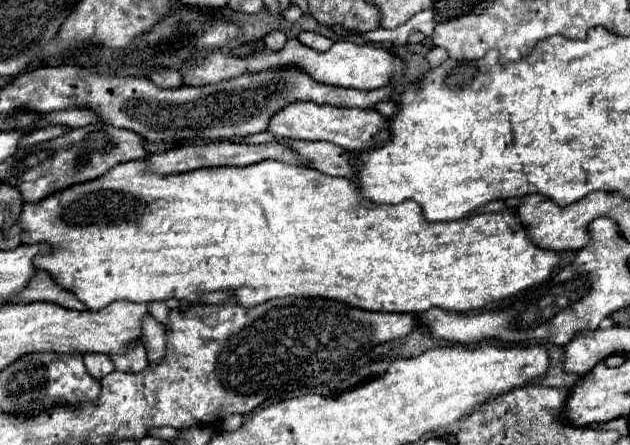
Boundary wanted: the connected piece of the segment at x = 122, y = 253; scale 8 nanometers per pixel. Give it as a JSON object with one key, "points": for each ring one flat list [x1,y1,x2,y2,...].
{"points":[[143,160,125,162,119,166,113,166,107,174,103,174,97,180,83,182,79,186,71,186,71,190,63,190,63,194,55,194,55,198,47,198,47,202,41,202,39,206,23,206,19,224,23,226,23,244,31,242,51,242,51,246,59,246,55,254,49,254,47,258,39,258,35,266,39,270,47,270,59,284,67,290,71,290,89,310,105,308,107,304,115,300,129,300,129,302,151,302,151,300,167,300,167,298,185,298,191,304,201,302,223,302,229,296,237,296,239,304,243,306,255,306,263,304,271,298,285,298,285,296,321,296,321,298,333,298,343,300,347,304,375,310,375,312,411,312,421,314,429,308,441,308,447,312,475,312,485,308,491,302,505,300,509,296,515,296,521,290,527,290,529,286,537,286,545,282,553,268,561,262,559,252,539,248,529,236,519,220,517,212,509,208,503,200,491,202,487,206,481,206,473,212,473,216,467,216,457,222,427,222,417,202,407,200,397,206,381,206,361,196,355,182,349,178,333,178,327,174,321,174,315,168,307,166,291,166,277,160,259,162,255,166,243,166,243,168,203,168,193,170,187,174,169,174,167,178,159,178,155,174,147,174,143,170]]}

